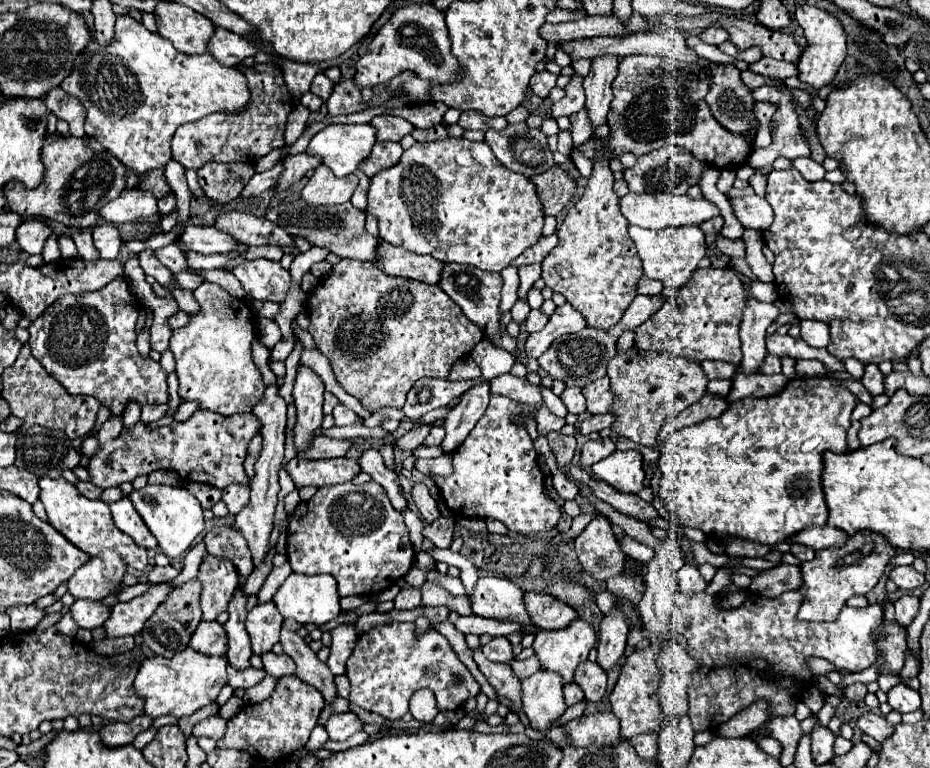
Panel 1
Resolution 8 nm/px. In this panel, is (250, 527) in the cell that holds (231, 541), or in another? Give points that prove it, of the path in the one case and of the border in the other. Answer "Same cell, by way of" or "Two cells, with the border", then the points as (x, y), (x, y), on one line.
Two cells, with the border (234, 526), (235, 530), (241, 531), (241, 534), (245, 537), (246, 543), (249, 545), (249, 550), (252, 554), (252, 561), (254, 567)

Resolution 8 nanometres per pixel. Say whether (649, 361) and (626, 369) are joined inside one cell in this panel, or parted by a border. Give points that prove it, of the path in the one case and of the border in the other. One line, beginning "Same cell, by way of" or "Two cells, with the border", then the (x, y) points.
Same cell, by way of (636, 359)

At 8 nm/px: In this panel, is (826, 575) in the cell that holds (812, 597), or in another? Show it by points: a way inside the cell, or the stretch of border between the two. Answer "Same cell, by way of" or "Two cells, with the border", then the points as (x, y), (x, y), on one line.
Same cell, by way of (814, 594)

